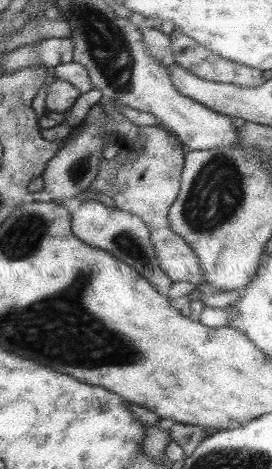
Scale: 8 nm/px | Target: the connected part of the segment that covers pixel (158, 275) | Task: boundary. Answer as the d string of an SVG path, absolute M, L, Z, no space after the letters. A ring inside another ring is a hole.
M84 201L83 204L71 215L72 222L72 234L82 242L88 243L90 246L105 250L110 254L113 254L116 258L119 258L122 262L131 266L142 277L148 280L158 294L162 294L164 297L169 297L169 292L172 286L172 281L169 276L164 274L164 271L160 268L154 245L150 242L150 234L146 224L135 215L129 214L118 208L104 206L104 204L98 201Z

